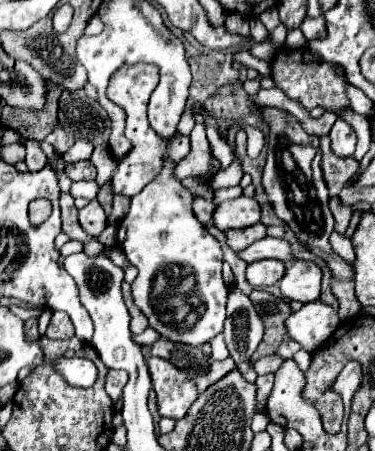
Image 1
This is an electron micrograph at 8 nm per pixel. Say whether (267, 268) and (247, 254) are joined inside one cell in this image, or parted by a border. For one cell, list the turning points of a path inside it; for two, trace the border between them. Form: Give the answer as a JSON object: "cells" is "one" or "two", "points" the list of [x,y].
{"cells":"two","points":[[247,264],[255,263],[261,261],[262,259],[275,259],[287,262],[287,264]]}

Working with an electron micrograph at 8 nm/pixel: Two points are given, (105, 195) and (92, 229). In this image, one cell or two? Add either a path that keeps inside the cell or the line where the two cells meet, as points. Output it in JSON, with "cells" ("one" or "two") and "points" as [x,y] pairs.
{"cells":"two","points":[[96,199],[104,208],[105,214],[108,215]]}

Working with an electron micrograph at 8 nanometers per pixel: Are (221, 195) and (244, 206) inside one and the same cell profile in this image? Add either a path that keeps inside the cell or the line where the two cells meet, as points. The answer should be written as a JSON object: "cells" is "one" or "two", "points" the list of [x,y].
{"cells":"two","points":[[215,204],[220,204],[224,201],[231,201],[243,196]]}

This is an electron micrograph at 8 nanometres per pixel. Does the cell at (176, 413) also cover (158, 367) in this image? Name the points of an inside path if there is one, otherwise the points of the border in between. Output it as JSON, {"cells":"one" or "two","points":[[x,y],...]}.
{"cells":"one","points":[[172,381]]}

